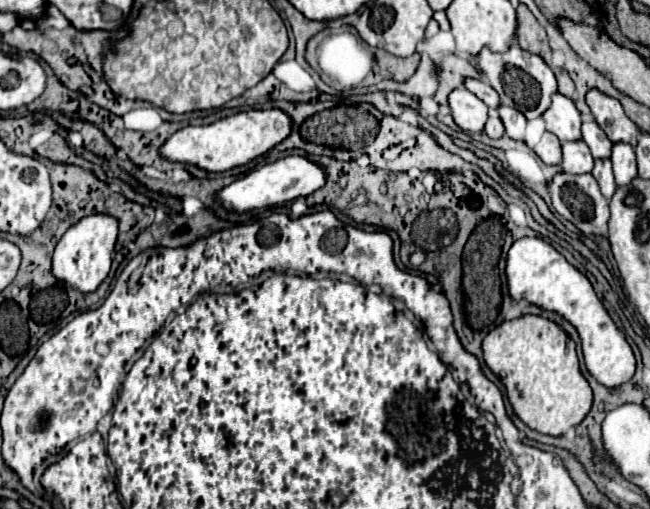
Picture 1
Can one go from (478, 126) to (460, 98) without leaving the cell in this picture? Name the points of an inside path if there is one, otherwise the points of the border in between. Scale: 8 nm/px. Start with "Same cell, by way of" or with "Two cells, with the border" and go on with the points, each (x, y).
Same cell, by way of (467, 112)

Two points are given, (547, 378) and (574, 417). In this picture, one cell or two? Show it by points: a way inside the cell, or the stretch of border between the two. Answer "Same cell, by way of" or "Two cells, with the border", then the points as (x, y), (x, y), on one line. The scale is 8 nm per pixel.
Same cell, by way of (555, 397)

